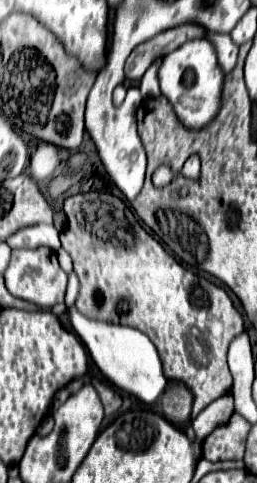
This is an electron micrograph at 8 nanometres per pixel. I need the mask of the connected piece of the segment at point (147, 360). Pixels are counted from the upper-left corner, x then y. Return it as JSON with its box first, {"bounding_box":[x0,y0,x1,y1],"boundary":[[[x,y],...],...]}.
{"bounding_box":[69,307,167,403],"boundary":[[[69,307],[69,319],[85,347],[103,347],[103,375],[115,387],[135,395],[143,403],[155,403],[161,397],[161,393],[165,391],[165,385],[167,385],[167,377],[163,375],[159,353],[145,333],[141,333],[139,329],[133,329],[133,327],[93,321],[93,319],[81,315],[75,307]]]}

